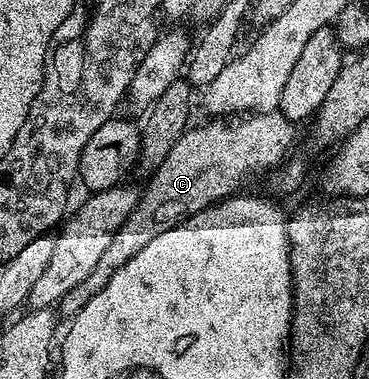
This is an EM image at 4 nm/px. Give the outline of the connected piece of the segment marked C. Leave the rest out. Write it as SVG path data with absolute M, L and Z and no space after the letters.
M254 111L249 115L235 116L233 120L210 119L207 125L196 125L187 128L184 136L176 139L172 151L168 151L168 155L164 155L164 163L160 163L160 167L155 173L149 174L147 181L150 182L147 183L146 190L144 188L141 190L138 206L116 231L116 235L112 237L112 243L108 243L108 248L104 250L104 255L100 255L100 263L96 263L92 275L88 275L88 279L84 279L84 283L72 287L72 291L68 291L68 295L62 297L60 310L62 309L66 319L73 318L75 313L79 313L84 307L84 303L88 303L88 299L92 299L92 295L96 295L96 291L105 287L108 279L112 279L112 275L116 271L120 271L120 267L124 267L124 263L131 261L136 254L142 253L144 247L148 247L152 243L152 239L166 236L168 230L177 229L180 222L190 220L192 215L208 208L215 201L231 196L237 190L234 188L249 173L262 173L265 169L273 171L279 168L291 156L290 148L294 145L294 129L296 129L295 122L289 121L281 111L268 113Z

